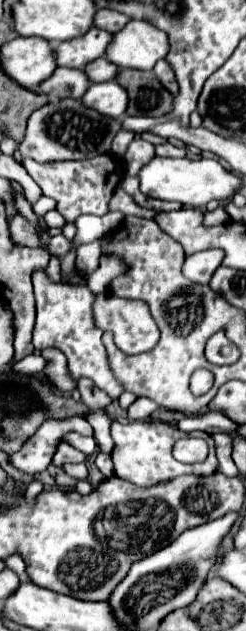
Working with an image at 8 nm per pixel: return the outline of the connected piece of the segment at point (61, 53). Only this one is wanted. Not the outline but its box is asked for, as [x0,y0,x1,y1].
[55,28,111,68]

